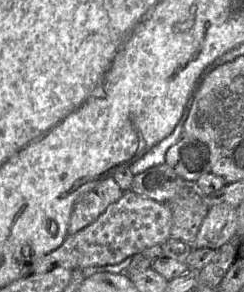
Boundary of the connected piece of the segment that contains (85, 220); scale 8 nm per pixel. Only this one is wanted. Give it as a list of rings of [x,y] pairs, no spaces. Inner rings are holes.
[[[109,177],[100,182],[94,189],[81,196],[73,206],[68,235],[75,234],[95,222],[123,194],[124,192],[114,178]]]

